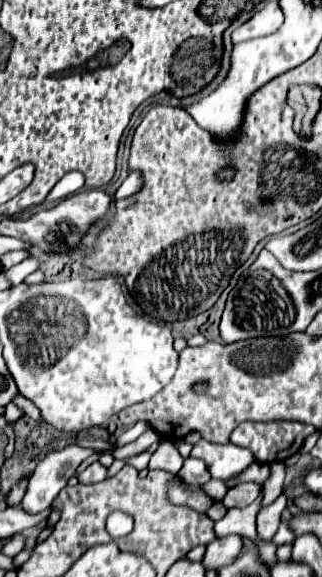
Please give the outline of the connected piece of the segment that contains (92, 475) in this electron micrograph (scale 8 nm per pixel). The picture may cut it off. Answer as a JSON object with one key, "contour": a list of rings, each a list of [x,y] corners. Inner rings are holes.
{"contour":[[[99,461],[93,462],[82,473],[78,473],[78,481],[82,484],[96,484],[106,478],[108,468]]]}

